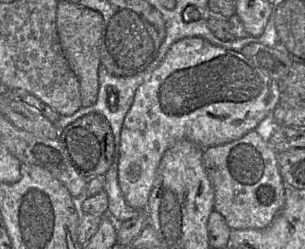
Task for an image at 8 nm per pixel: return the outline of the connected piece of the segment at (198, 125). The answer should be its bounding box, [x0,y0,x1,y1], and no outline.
[118,37,281,211]

